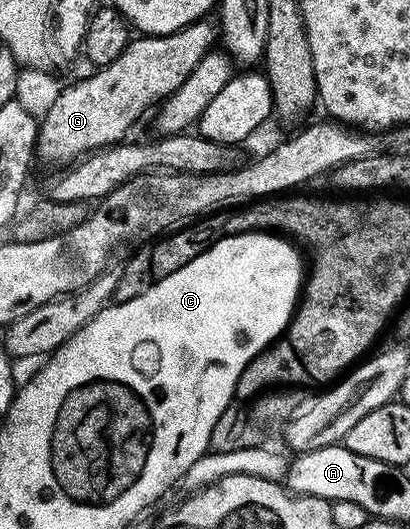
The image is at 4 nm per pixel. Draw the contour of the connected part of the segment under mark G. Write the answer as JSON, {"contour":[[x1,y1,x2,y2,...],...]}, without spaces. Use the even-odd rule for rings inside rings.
{"contour":[[200,21,169,35,159,37,140,36,130,40,125,51,108,67,94,70,91,76,67,87,64,86,53,106,40,120,37,134,36,158,53,165,68,166,83,156,122,142,127,131,136,123,143,111,153,103,165,101,191,75,195,65,214,50,219,31,209,21]]}

